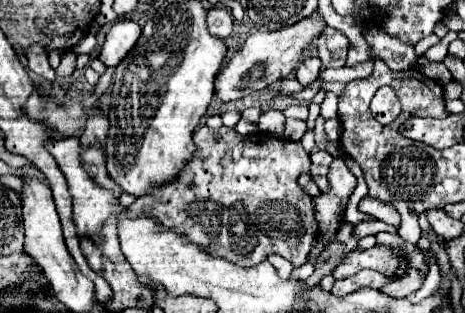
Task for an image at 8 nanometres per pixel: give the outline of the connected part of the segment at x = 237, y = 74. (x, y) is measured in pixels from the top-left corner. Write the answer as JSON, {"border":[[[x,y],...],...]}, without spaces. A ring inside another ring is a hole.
{"border":[[[307,17],[305,21],[299,21],[297,25],[291,25],[289,29],[279,31],[257,31],[247,37],[245,45],[229,59],[229,63],[217,73],[215,77],[215,95],[221,103],[239,101],[255,91],[261,91],[269,87],[275,81],[285,79],[299,63],[301,53],[311,41],[321,35],[325,29],[323,17]]]}

